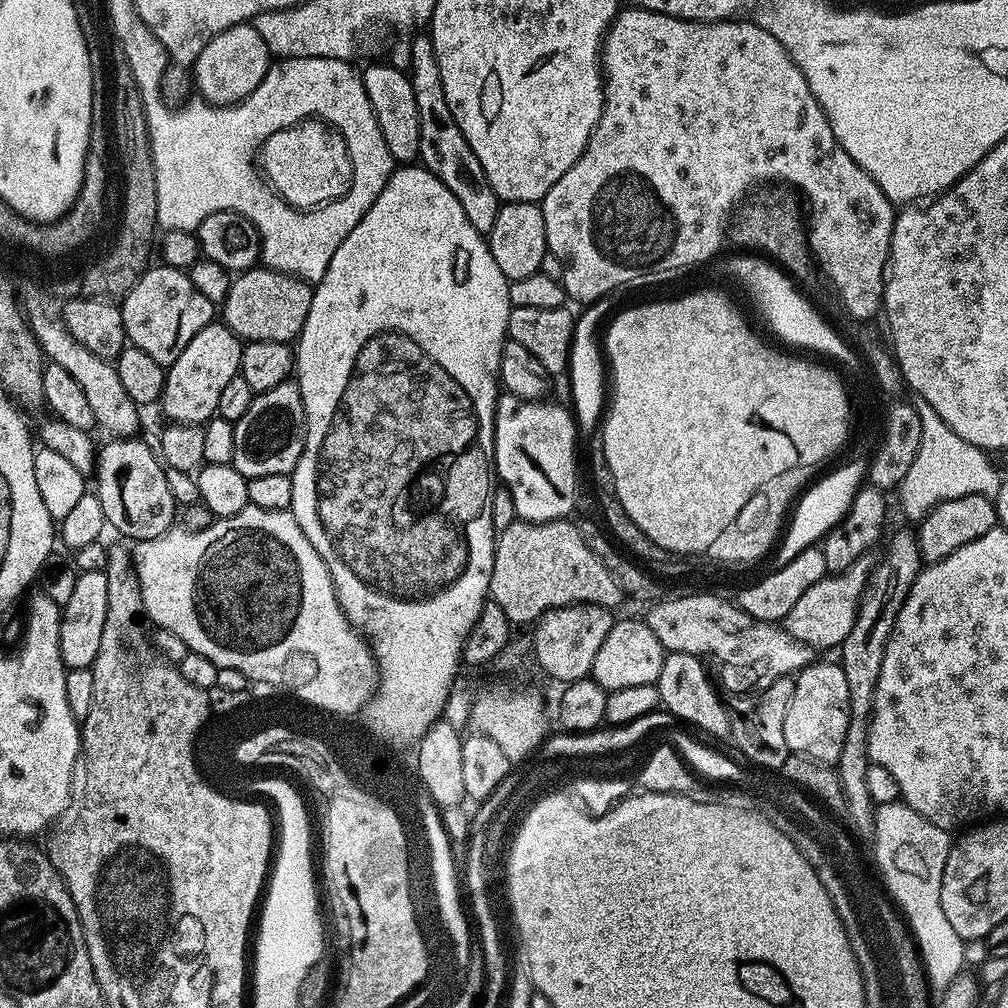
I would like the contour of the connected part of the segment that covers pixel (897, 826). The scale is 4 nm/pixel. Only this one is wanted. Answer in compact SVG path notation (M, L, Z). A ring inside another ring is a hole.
M906 803L875 805L870 839L872 852L876 855L876 868L884 879L887 895L915 940L927 981L936 990L949 988L954 978L966 968L963 958L966 942L956 933L954 926L950 926L942 910L942 874L954 843L953 837L948 836L951 836L949 829L926 822L922 814Z

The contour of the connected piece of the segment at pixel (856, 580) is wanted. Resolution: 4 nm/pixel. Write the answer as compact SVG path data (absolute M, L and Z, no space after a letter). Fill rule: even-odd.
M871 555L858 558L854 566L850 566L841 572L833 572L823 576L798 602L794 602L794 610L786 614L782 621L784 631L789 632L794 638L808 644L814 650L820 648L839 649L840 643L850 634L854 626L854 618L858 614L858 606L862 594L868 585L868 579L872 576L874 560Z

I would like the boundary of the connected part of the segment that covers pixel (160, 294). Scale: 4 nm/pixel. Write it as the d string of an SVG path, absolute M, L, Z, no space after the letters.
M149 267L141 274L136 285L122 297L119 309L127 343L150 354L154 362L167 366L175 362L182 350L186 350L190 338L194 338L198 330L213 323L214 305L210 298L194 290L194 282L187 271L159 267Z

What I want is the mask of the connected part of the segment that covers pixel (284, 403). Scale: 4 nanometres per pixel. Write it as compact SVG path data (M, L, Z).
M295 379L283 380L274 390L255 393L245 414L233 423L234 454L232 465L238 474L249 480L262 474L290 474L296 468L304 449L304 407L300 401L300 387Z

